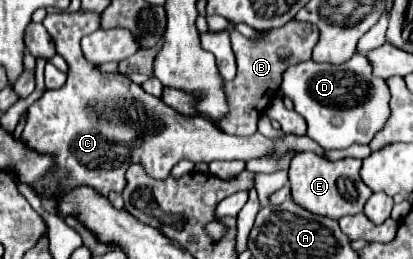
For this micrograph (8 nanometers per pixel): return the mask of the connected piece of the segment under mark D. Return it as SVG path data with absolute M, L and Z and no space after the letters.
M354 54L348 62L342 66L332 66L326 62L300 62L296 66L288 66L288 70L282 74L280 94L290 98L294 102L294 110L304 116L308 124L308 136L316 140L322 148L348 148L354 142L368 144L372 136L384 126L390 108L388 108L388 86L382 78L372 76L370 62L362 54Z

